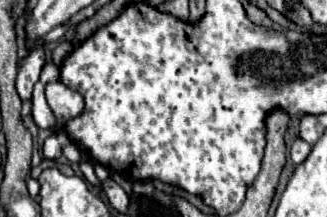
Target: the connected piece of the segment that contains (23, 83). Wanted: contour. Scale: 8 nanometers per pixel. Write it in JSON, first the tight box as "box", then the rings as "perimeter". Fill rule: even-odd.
{"box":[16,42,44,102],"perimeter":[[[38,42],[38,48],[28,52],[28,56],[22,60],[18,70],[16,90],[24,102],[32,100],[32,88],[38,82],[42,66],[44,66],[44,48],[42,48],[42,42]]]}

